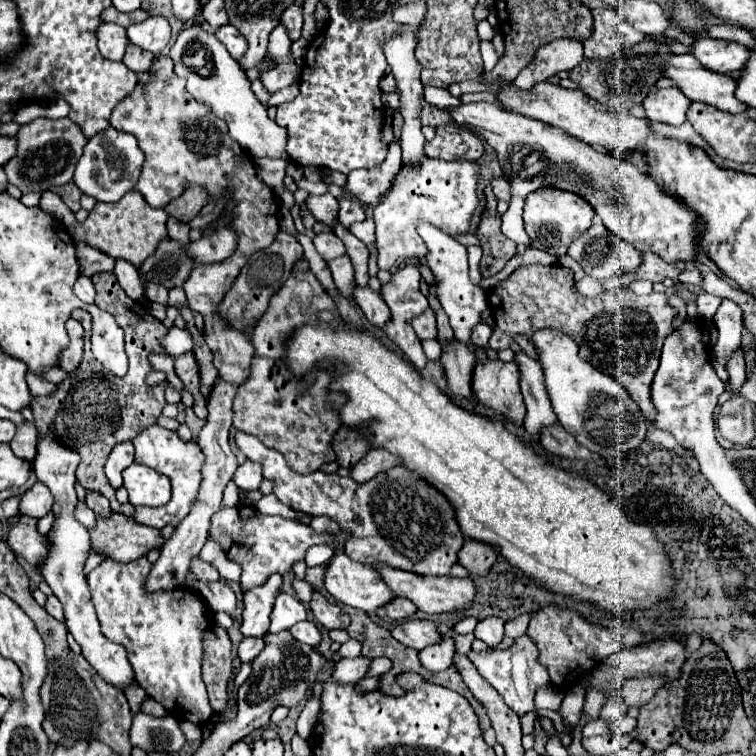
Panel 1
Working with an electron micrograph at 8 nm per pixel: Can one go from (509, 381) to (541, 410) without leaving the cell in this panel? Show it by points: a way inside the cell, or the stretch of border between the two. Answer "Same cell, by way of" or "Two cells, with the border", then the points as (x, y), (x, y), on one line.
Two cells, with the border (514, 362), (515, 364), (517, 364), (518, 371), (520, 372), (519, 386), (526, 406), (526, 415), (524, 415), (524, 425)

